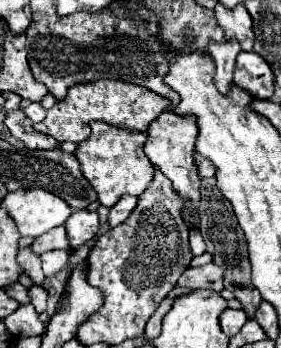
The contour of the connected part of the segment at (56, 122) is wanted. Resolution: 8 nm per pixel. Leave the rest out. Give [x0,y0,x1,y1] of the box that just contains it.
[34,80,170,144]

